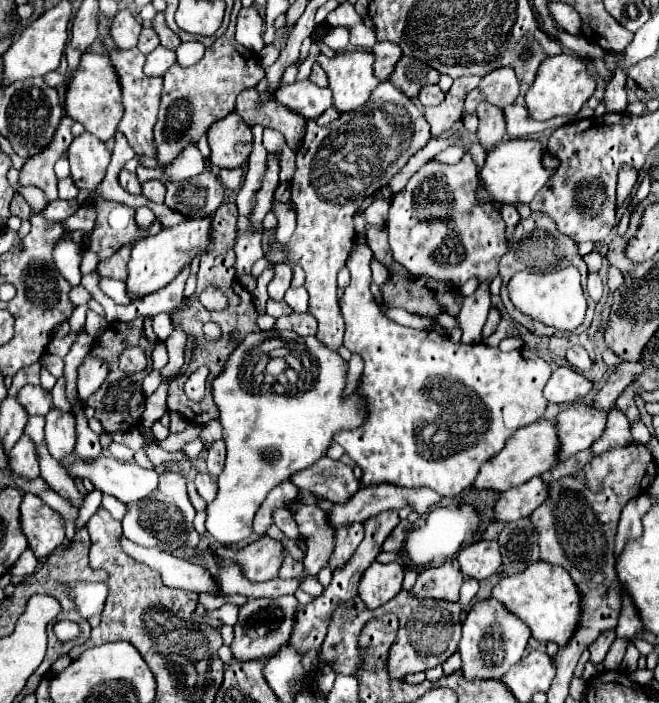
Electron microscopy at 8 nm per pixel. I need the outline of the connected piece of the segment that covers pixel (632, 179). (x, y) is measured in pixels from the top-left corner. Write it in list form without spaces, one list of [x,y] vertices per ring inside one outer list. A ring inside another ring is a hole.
[[[628,165],[620,169],[616,187],[616,205],[618,205],[618,207],[630,197],[632,189],[634,189],[634,185],[636,185],[636,179],[638,179],[636,169],[632,169],[632,167],[628,167]]]

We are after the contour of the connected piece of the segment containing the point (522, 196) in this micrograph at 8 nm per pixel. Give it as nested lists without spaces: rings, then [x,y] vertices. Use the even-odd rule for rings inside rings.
[[[510,139],[498,143],[494,149],[490,149],[486,163],[482,165],[478,177],[478,201],[480,203],[498,203],[498,205],[528,205],[534,195],[544,187],[544,183],[550,179],[552,171],[542,167],[542,147],[538,141],[532,139]]]

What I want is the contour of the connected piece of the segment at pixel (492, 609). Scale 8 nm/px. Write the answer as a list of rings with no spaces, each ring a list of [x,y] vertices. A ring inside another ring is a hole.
[[[486,599],[476,603],[462,625],[462,639],[458,645],[462,657],[462,675],[468,681],[472,679],[486,681],[502,677],[512,665],[516,665],[522,659],[528,639],[530,639],[528,625],[510,611],[506,611],[498,601]]]

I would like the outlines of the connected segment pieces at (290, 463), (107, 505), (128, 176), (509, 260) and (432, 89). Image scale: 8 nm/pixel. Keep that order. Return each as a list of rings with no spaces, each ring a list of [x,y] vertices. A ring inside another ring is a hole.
[[[287,330],[278,332],[278,336],[284,340],[302,341],[304,347],[308,349],[310,357],[314,359],[316,373],[312,373],[312,379],[314,379],[312,389],[308,387],[304,393],[296,393],[296,395],[270,392],[268,385],[256,381],[258,377],[248,375],[248,371],[244,369],[246,350],[260,345],[270,336],[271,333],[267,331],[248,334],[228,355],[222,373],[212,381],[212,395],[214,395],[214,403],[218,405],[218,411],[220,411],[220,423],[224,429],[222,439],[226,443],[228,455],[226,455],[226,467],[218,477],[218,485],[220,485],[218,497],[206,507],[206,531],[214,537],[214,541],[218,541],[222,545],[234,545],[234,543],[246,539],[252,533],[252,519],[254,519],[258,507],[262,505],[262,501],[266,499],[266,495],[280,483],[288,481],[294,473],[308,469],[320,457],[324,457],[336,431],[356,429],[366,419],[366,415],[362,413],[364,411],[362,397],[358,397],[356,393],[352,393],[350,397],[342,397],[342,391],[346,387],[346,361],[336,351],[330,353],[330,349],[326,345],[322,345],[316,337],[299,337],[293,331]]]
[[[103,494],[101,505],[110,512],[114,519],[119,521],[121,521],[127,513],[126,506],[121,501],[108,494]]]
[[[122,171],[120,175],[122,175],[122,187],[124,187],[128,193],[132,193],[132,195],[140,195],[140,193],[142,193],[142,187],[140,187],[140,183],[138,183],[136,173]]]
[[[532,213],[528,219],[522,219],[514,231],[514,235],[508,239],[508,251],[506,255],[502,257],[500,261],[500,277],[502,277],[502,291],[500,291],[500,297],[502,297],[502,303],[508,305],[508,297],[504,295],[504,287],[508,285],[510,277],[516,273],[516,271],[530,271],[530,273],[552,273],[552,271],[558,271],[558,269],[564,269],[564,267],[576,267],[581,273],[581,284],[584,290],[585,296],[588,301],[588,307],[585,315],[584,322],[577,329],[579,333],[582,333],[592,323],[592,317],[594,317],[594,311],[596,303],[588,296],[586,292],[586,283],[588,277],[588,268],[582,255],[578,253],[578,245],[562,235],[554,221],[550,217],[546,217],[546,213]]]
[[[424,85],[418,93],[418,103],[424,105],[424,107],[430,107],[430,105],[440,105],[444,101],[444,93],[438,85]]]

